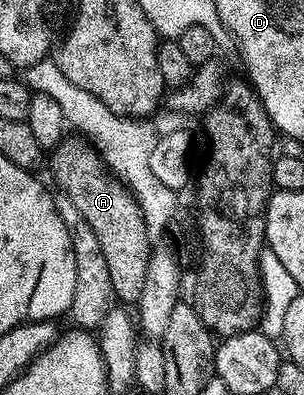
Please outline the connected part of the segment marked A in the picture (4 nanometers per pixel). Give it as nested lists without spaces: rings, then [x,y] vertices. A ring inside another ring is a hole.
[[[66,136],[54,146],[47,166],[53,169],[57,190],[79,208],[79,213],[99,239],[99,248],[107,259],[107,273],[111,275],[114,299],[121,304],[136,304],[143,296],[143,283],[147,281],[147,264],[151,235],[145,223],[145,213],[129,187],[105,165],[101,153],[92,142],[81,136]],[[73,137],[73,138],[72,138]],[[129,302],[129,303],[125,303]]]

